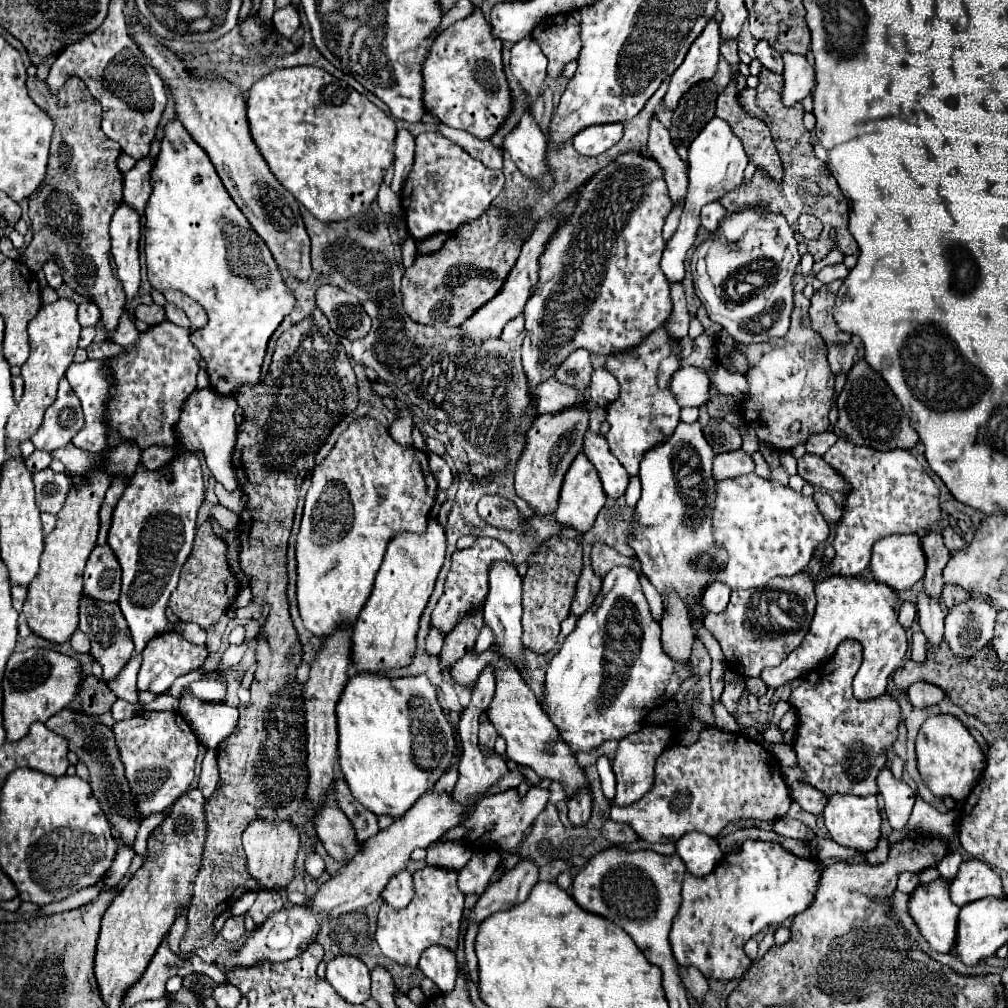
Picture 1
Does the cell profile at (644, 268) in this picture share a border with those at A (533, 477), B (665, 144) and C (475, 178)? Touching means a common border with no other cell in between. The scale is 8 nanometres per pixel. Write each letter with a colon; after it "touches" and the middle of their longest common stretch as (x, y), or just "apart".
A: touches (531, 425)
B: touches (663, 178)
C: apart

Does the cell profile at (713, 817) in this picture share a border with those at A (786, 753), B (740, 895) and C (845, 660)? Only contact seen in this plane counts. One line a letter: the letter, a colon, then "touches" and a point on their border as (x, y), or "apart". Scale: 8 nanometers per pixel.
A: touches (773, 756)
B: apart
C: touches (783, 777)

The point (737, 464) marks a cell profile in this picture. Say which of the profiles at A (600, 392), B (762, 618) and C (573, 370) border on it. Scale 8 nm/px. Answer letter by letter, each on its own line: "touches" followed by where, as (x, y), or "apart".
A: apart
B: apart
C: apart

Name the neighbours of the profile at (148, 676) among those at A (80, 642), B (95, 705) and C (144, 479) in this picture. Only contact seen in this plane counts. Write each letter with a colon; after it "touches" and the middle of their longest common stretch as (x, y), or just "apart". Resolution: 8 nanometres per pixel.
A: apart
B: apart
C: touches (154, 637)

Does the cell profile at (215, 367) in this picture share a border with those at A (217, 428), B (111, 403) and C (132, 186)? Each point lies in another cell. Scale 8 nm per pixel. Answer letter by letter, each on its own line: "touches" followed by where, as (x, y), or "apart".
A: touches (220, 393)
B: touches (194, 344)
C: touches (151, 186)

